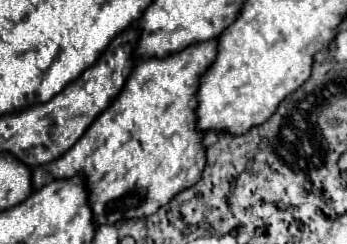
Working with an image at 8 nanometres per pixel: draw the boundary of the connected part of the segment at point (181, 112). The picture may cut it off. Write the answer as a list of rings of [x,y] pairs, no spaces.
[[[217,39],[205,41],[201,45],[193,45],[173,57],[167,59],[147,59],[133,67],[119,95],[111,101],[111,105],[95,117],[85,135],[59,159],[35,167],[33,169],[33,191],[55,179],[71,179],[81,177],[83,187],[89,195],[89,207],[93,211],[93,223],[97,227],[121,223],[129,219],[141,219],[153,215],[161,205],[167,205],[177,193],[197,183],[201,177],[201,169],[205,167],[205,153],[201,139],[195,131],[195,93],[199,85],[199,75],[211,65],[217,53]]]

